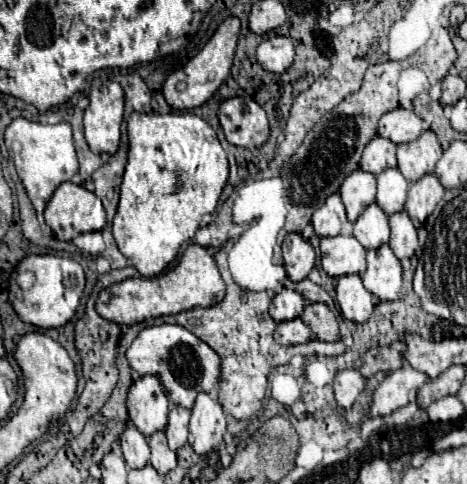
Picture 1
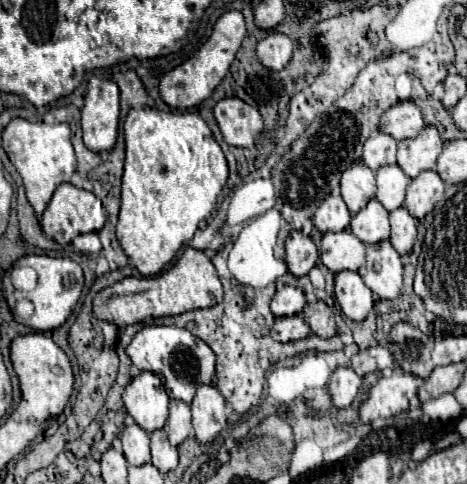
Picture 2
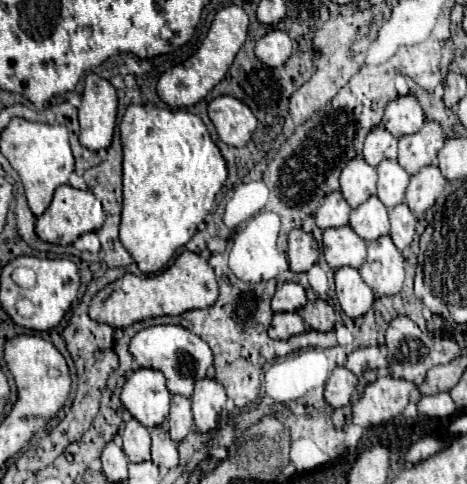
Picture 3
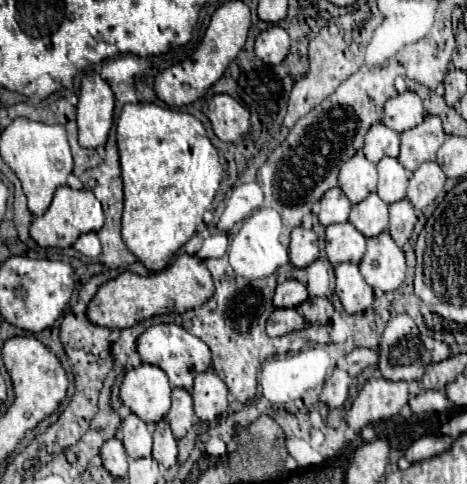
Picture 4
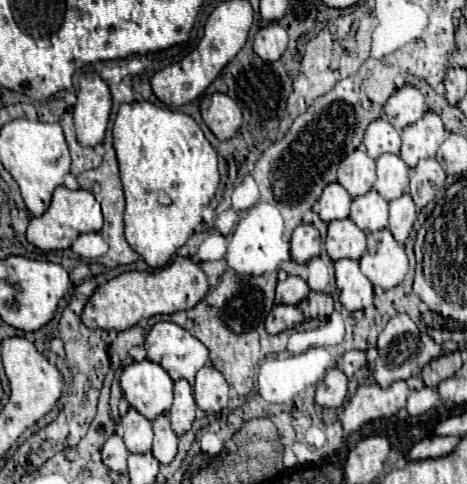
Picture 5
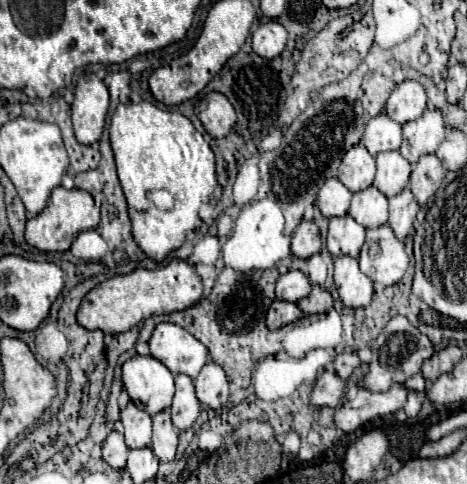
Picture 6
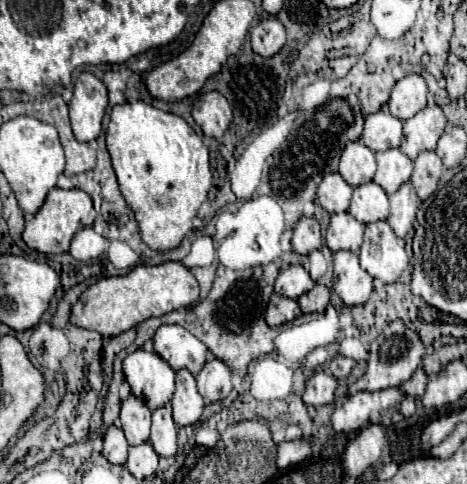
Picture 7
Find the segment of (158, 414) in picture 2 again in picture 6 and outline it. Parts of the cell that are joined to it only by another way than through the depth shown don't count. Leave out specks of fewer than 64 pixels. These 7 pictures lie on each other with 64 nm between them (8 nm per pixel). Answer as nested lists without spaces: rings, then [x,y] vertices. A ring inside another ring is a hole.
[[[132,356],[122,364],[122,382],[130,400],[148,414],[170,408],[174,374],[154,356]]]

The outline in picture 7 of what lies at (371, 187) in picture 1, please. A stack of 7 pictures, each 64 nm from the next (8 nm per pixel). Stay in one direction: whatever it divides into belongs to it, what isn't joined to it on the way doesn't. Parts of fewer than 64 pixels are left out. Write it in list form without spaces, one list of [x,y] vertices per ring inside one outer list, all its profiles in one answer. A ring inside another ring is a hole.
[[[354,140],[346,144],[340,156],[340,174],[350,186],[360,186],[370,182],[376,172],[374,152],[364,144],[364,140]]]

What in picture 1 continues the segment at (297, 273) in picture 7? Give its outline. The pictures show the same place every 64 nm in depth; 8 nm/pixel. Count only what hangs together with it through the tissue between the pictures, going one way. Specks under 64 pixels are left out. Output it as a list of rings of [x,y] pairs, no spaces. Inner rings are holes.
[[[282,288],[272,304],[270,304],[270,316],[274,318],[274,322],[282,322],[282,320],[292,320],[292,318],[298,318],[304,310],[306,302],[304,298],[296,292],[296,290],[290,290],[290,288]]]

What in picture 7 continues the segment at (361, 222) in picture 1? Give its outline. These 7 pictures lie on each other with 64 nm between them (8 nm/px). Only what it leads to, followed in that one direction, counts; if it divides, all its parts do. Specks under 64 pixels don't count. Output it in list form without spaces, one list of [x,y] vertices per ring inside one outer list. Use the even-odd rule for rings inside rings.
[[[366,182],[354,188],[352,204],[348,212],[364,224],[386,220],[388,218],[388,196],[376,182]]]

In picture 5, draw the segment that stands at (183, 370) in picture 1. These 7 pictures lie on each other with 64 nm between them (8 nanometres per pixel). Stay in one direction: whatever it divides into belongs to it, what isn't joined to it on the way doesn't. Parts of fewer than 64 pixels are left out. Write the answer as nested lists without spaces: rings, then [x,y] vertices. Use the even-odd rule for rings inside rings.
[[[158,322],[144,342],[148,360],[160,364],[172,380],[186,378],[194,384],[196,372],[208,362],[208,348],[174,322]]]

